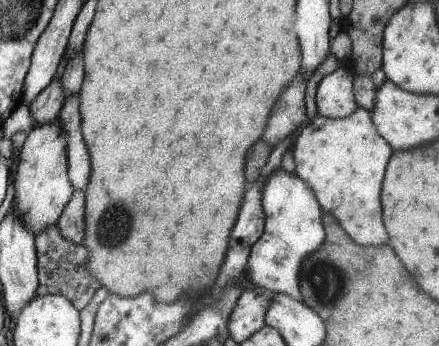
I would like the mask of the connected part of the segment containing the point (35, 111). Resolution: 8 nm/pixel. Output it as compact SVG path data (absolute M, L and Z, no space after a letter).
M60 78L49 82L49 85L30 101L28 113L31 116L32 125L27 132L53 123L60 114L63 102Z

